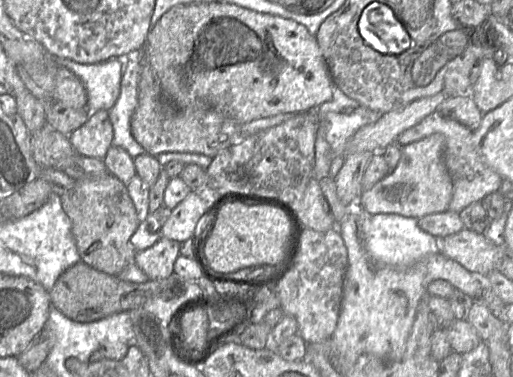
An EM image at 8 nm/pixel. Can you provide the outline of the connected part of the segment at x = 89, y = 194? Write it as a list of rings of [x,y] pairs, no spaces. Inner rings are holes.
[[[110,173],[103,178],[77,179],[75,185],[61,194],[60,198],[63,210],[72,222],[72,233],[82,262],[112,276],[119,275],[124,269],[135,264],[137,250],[131,243],[131,237],[140,221],[123,182]]]

